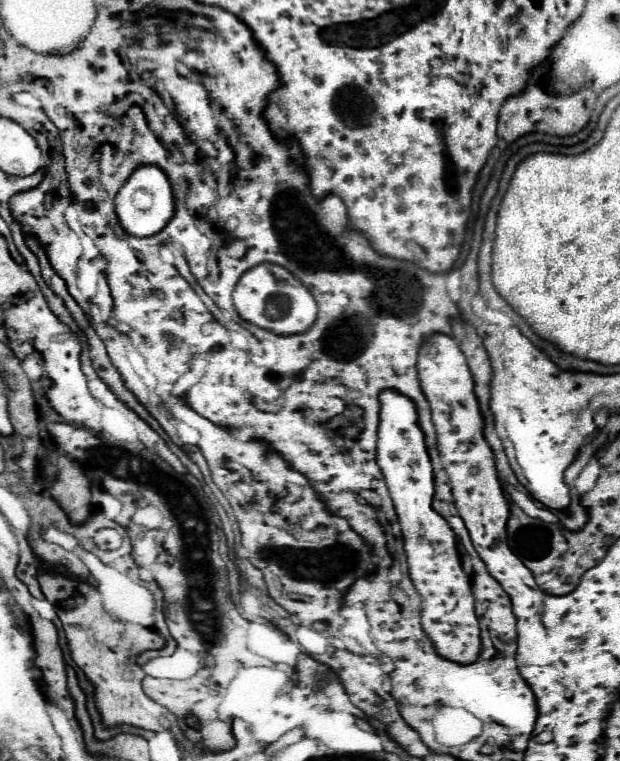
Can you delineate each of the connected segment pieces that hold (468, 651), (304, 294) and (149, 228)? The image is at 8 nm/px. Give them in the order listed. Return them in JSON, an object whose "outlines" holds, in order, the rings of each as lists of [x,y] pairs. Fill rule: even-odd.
{"outlines":[[[[384,389],[380,395],[378,423],[378,457],[376,461],[388,483],[398,521],[404,535],[404,551],[408,557],[410,579],[424,601],[422,629],[432,639],[434,649],[456,663],[474,663],[480,655],[480,627],[474,615],[474,595],[468,575],[462,569],[456,535],[444,517],[432,509],[434,471],[418,425],[418,411],[410,397],[396,389]]],[[[260,263],[246,271],[240,277],[232,297],[242,319],[278,335],[304,333],[316,319],[316,301],[312,293],[288,269],[276,263]]],[[[156,165],[136,167],[134,173],[128,177],[128,181],[120,187],[114,203],[116,203],[118,221],[134,237],[156,235],[158,231],[162,231],[168,225],[168,221],[174,217],[174,211],[176,211],[170,181],[168,181],[166,173]]]]}

